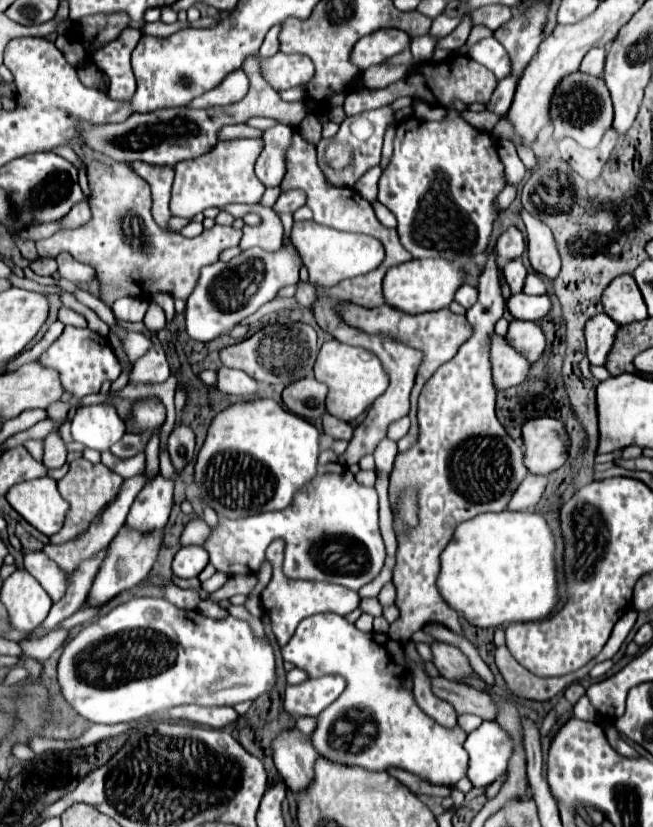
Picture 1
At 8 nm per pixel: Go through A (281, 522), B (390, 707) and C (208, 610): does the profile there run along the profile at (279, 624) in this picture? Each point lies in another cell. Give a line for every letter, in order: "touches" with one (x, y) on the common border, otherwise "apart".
A: touches (302, 579)
B: touches (310, 616)
C: apart

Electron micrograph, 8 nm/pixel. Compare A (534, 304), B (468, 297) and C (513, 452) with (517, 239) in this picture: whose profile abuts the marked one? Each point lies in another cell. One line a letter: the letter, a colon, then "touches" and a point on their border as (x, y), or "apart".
A: apart
B: apart
C: touches (495, 259)

